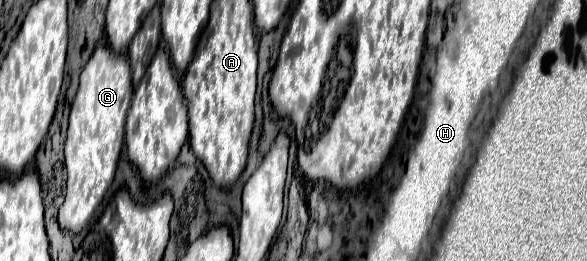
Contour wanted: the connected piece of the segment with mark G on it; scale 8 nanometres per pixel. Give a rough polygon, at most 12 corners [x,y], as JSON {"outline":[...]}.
{"outline":[[98,46],[66,138],[62,230],[114,180],[132,100],[126,56]]}

